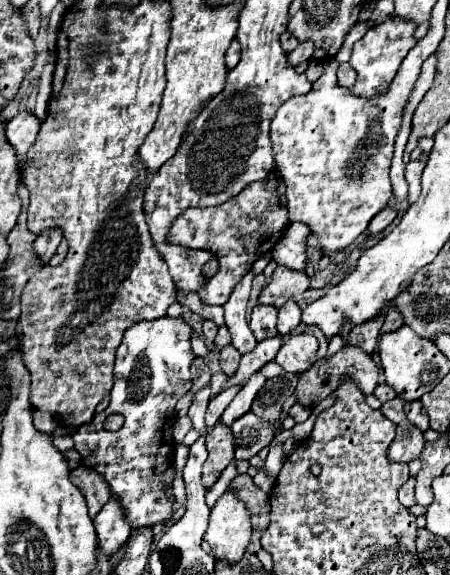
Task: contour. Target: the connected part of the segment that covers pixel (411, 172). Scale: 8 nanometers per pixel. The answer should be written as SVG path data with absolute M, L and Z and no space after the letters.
M422 152L418 160L406 164L406 180L408 180L408 186L410 186L408 200L410 200L410 202L414 202L414 200L420 196L420 178L422 178L422 172L424 172L424 168L426 168L428 154L430 154L430 152Z

